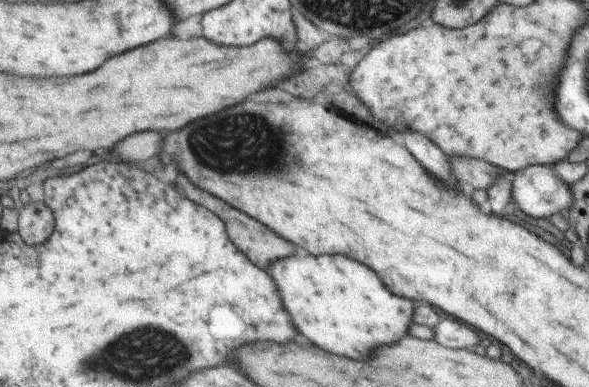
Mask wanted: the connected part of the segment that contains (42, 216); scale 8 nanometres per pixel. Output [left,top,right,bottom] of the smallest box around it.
[18,203,56,245]

